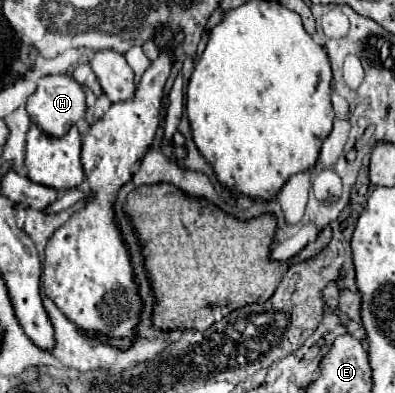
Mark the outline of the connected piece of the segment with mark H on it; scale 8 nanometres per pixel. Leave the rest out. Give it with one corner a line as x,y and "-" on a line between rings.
47,75
37,81
35,93
27,99
27,113
31,115
31,121
37,123
47,135
61,137
65,135
71,125
85,119
85,93
83,87
71,77
71,75

